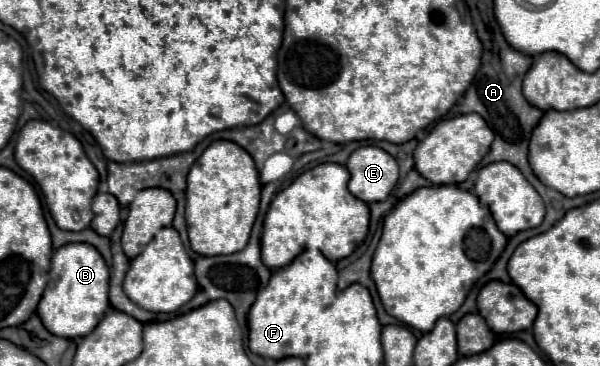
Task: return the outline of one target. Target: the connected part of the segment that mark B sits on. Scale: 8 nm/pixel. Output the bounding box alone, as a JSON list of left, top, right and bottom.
[37,244,109,340]

